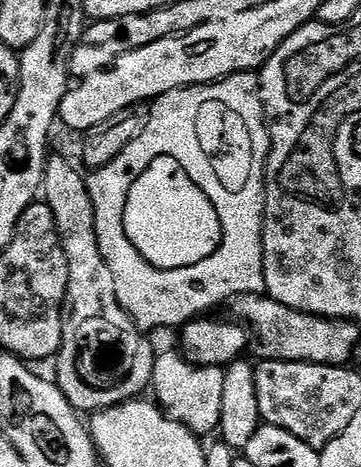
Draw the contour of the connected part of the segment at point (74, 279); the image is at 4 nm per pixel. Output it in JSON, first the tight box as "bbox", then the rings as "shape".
{"bbox":[41,155,157,414],"shape":[[[48,155],[47,165],[45,166],[45,174],[43,175],[43,186],[41,196],[45,203],[49,206],[49,210],[53,210],[53,222],[57,222],[57,234],[61,238],[61,246],[65,250],[65,258],[69,262],[69,286],[65,294],[65,302],[63,303],[63,341],[59,347],[59,355],[54,361],[55,368],[59,371],[57,383],[59,389],[65,394],[67,401],[73,405],[76,410],[83,414],[94,414],[112,408],[118,404],[124,404],[126,400],[134,400],[144,395],[143,391],[151,388],[151,379],[153,378],[153,366],[157,355],[157,348],[151,345],[151,340],[146,331],[140,328],[129,313],[121,306],[121,302],[117,298],[117,282],[113,278],[113,270],[109,270],[109,266],[105,262],[102,254],[101,242],[97,242],[97,214],[93,210],[93,198],[87,189],[88,177],[82,176],[69,161],[63,156]]]}

